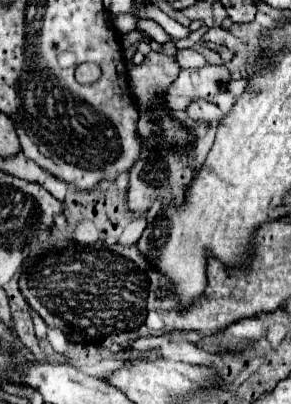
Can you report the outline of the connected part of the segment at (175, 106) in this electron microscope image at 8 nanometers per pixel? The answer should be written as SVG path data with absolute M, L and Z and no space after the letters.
M206 65L202 69L182 69L170 89L166 89L166 103L172 111L182 113L186 105L198 97L214 101L214 93L218 93L228 81L230 73L226 67Z

